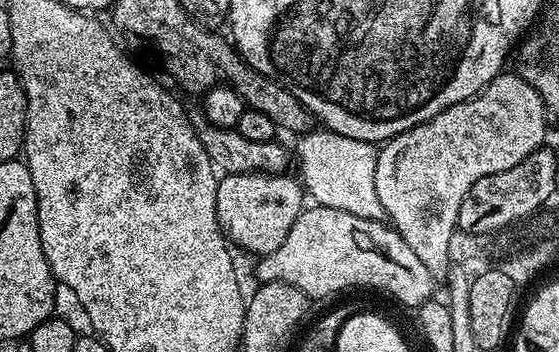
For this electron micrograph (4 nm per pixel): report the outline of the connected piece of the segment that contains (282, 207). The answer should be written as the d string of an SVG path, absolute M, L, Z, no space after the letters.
M265 173L223 174L216 189L216 213L222 234L235 248L243 247L254 257L272 253L288 237L288 229L296 225L296 217L304 210L304 188L290 173L267 175Z

